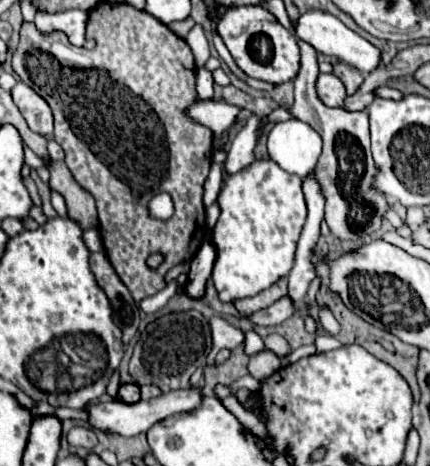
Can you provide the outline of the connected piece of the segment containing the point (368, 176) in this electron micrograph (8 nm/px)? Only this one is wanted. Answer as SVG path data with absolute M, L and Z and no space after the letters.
M299 43L301 49L301 69L295 77L295 103L287 111L309 123L323 139L323 153L317 163L317 179L321 179L321 189L325 191L325 221L329 231L341 241L357 241L361 233L375 233L381 229L381 219L391 207L387 197L373 187L373 177L379 173L379 167L371 155L369 139L369 115L367 111L347 111L343 107L327 107L317 95L317 51L309 43Z

